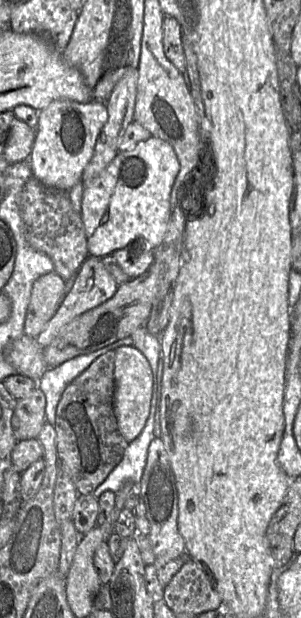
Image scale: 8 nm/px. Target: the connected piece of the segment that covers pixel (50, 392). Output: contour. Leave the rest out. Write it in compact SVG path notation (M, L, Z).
M132 337L118 340L93 353L76 356L59 366L48 368L37 382L46 397L46 422L55 424L57 405L66 387L99 356L121 346L133 346Z

